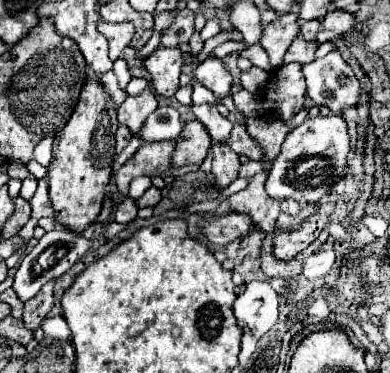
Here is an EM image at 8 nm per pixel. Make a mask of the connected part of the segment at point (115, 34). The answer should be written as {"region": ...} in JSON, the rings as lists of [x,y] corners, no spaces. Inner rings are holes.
{"region":[[[101,22],[97,26],[97,30],[109,40],[109,58],[117,60],[121,58],[123,50],[129,46],[131,38],[135,36],[135,28],[133,24],[125,22],[125,24],[109,24],[109,22]]]}

